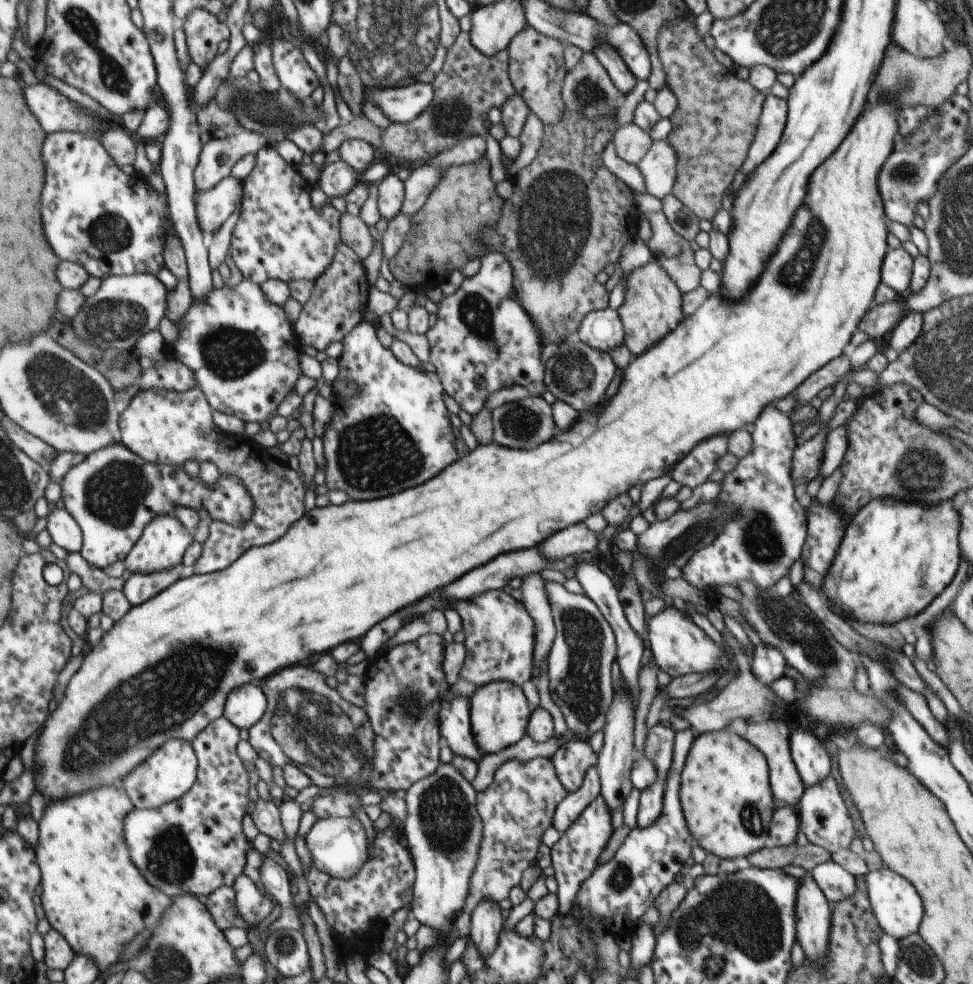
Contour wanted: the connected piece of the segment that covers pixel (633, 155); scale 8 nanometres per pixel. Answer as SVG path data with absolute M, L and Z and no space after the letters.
M630 123L615 130L613 144L621 160L627 164L636 165L650 150L653 140L642 128Z

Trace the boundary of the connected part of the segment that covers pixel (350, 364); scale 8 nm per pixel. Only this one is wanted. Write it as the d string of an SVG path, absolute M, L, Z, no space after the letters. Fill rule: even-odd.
M362 321L340 340L343 351L338 358L338 380L356 382L358 394L348 400L334 397L334 414L322 436L326 461L325 484L328 490L346 492L350 500L374 500L418 486L440 474L458 458L458 452L452 444L454 434L444 404L445 391L441 378L436 373L422 372L402 364L379 342L374 328L372 324Z

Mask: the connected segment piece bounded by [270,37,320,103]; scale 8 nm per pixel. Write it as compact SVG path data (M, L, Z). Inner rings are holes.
M273 38L270 52L280 84L303 103L320 85L316 72L310 68L301 49L288 38Z

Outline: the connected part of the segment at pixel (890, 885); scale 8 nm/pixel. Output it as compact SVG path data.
M885 866L881 870L869 871L864 876L864 880L866 880L866 888L868 888L870 908L882 931L894 936L897 940L906 938L910 934L917 934L918 926L924 916L924 906L922 906L922 900L914 886Z

